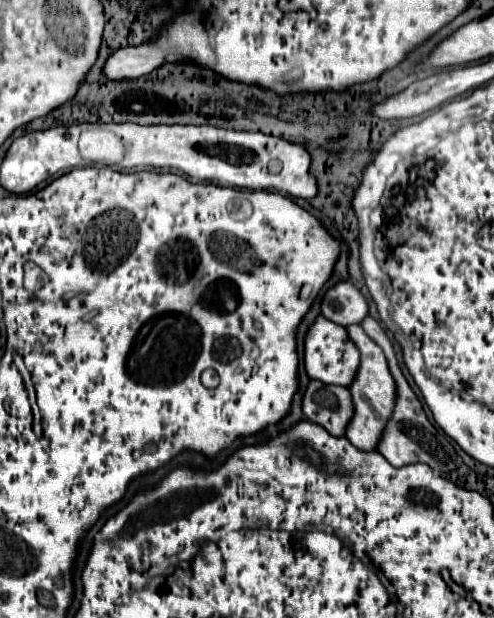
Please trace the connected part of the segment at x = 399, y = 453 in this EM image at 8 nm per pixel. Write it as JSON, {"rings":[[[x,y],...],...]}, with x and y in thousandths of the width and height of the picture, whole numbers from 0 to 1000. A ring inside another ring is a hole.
{"rings":[[[737,516],[733,523],[737,536],[777,565],[777,574],[785,581],[785,591],[789,591],[789,600],[794,600],[794,610],[802,617],[802,629],[806,629],[806,649],[802,649],[802,662],[798,662],[798,672],[773,704],[773,714],[765,717],[765,730],[785,743],[789,752],[798,756],[818,756],[818,752],[834,752],[834,749],[862,749],[870,752],[874,759],[891,762],[891,765],[915,765],[919,759],[927,759],[927,733],[923,733],[923,723],[919,723],[919,714],[907,710],[903,704],[895,704],[862,675],[858,668],[858,659],[850,652],[850,646],[842,642],[842,636],[834,633],[834,626],[826,623],[822,610],[814,607],[810,600],[810,591],[806,591],[806,581],[802,581],[802,571],[798,571],[798,561],[794,561],[794,552],[785,549],[781,536],[773,532],[773,526],[761,519],[761,516]]]}

